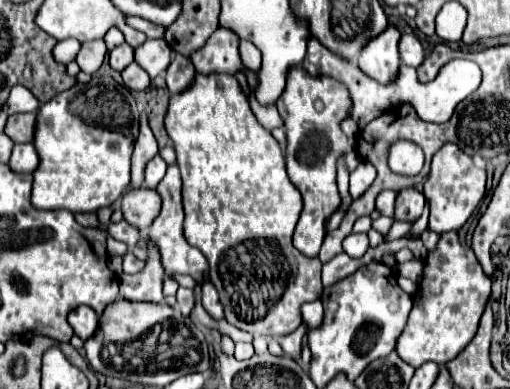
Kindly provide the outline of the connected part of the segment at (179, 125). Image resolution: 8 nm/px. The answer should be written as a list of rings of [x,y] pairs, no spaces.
[[[196,73],[194,81],[180,91],[178,95],[172,95],[168,101],[168,111],[164,117],[164,127],[166,133],[172,141],[172,147],[176,151],[176,165],[182,173],[182,199],[184,199],[184,235],[188,239],[190,245],[198,247],[206,259],[210,261],[210,281],[216,285],[218,293],[220,293],[220,301],[224,305],[226,311],[226,321],[232,323],[234,327],[242,329],[242,331],[252,331],[252,333],[260,333],[266,337],[282,337],[288,335],[292,331],[296,331],[302,323],[300,317],[300,305],[308,303],[308,301],[316,301],[322,295],[322,281],[320,281],[320,269],[322,263],[320,259],[304,259],[304,255],[300,255],[300,251],[296,251],[296,247],[292,245],[292,231],[296,227],[296,219],[302,211],[302,199],[300,193],[296,191],[296,187],[290,183],[288,175],[286,175],[286,167],[284,167],[284,153],[278,145],[278,141],[272,137],[270,131],[266,131],[254,117],[254,113],[248,107],[248,99],[244,95],[244,89],[240,87],[238,79],[234,75],[226,75],[226,73]]]

